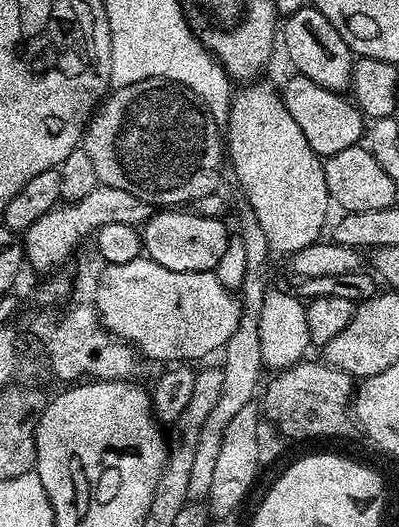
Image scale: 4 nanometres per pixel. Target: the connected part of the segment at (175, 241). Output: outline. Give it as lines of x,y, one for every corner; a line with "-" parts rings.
158,210
151,215
150,221
141,225
142,246
145,255
151,260
160,262
160,266
168,266
168,270
177,272
213,272
220,262
220,257
231,240
231,233
226,233
223,221
217,216
202,216
193,210

